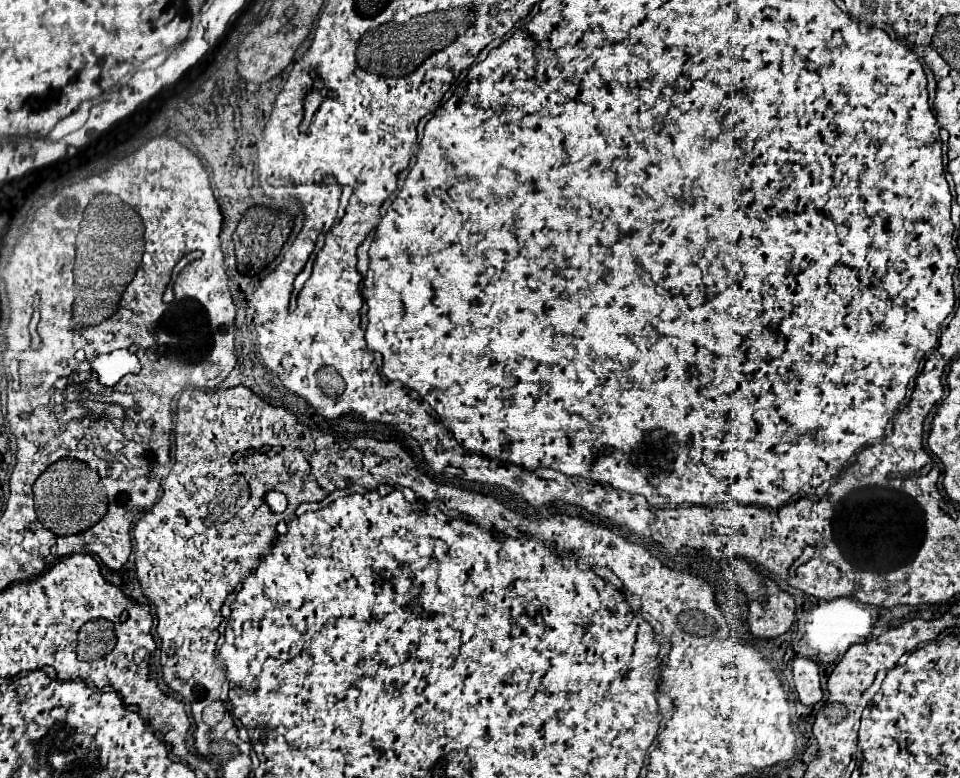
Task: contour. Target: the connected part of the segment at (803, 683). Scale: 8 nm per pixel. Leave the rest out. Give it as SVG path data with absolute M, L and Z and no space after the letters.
M796 658L794 660L794 686L798 692L798 700L806 706L814 706L822 700L820 688L820 672L818 666L810 658Z

